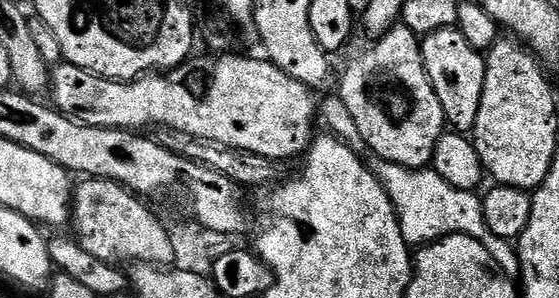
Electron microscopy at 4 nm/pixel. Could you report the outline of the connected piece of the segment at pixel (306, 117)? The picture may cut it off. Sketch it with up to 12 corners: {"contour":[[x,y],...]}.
{"contour":[[224,54],[203,95],[179,73],[102,79],[66,61],[55,110],[163,127],[266,159],[302,156],[312,88]]}

